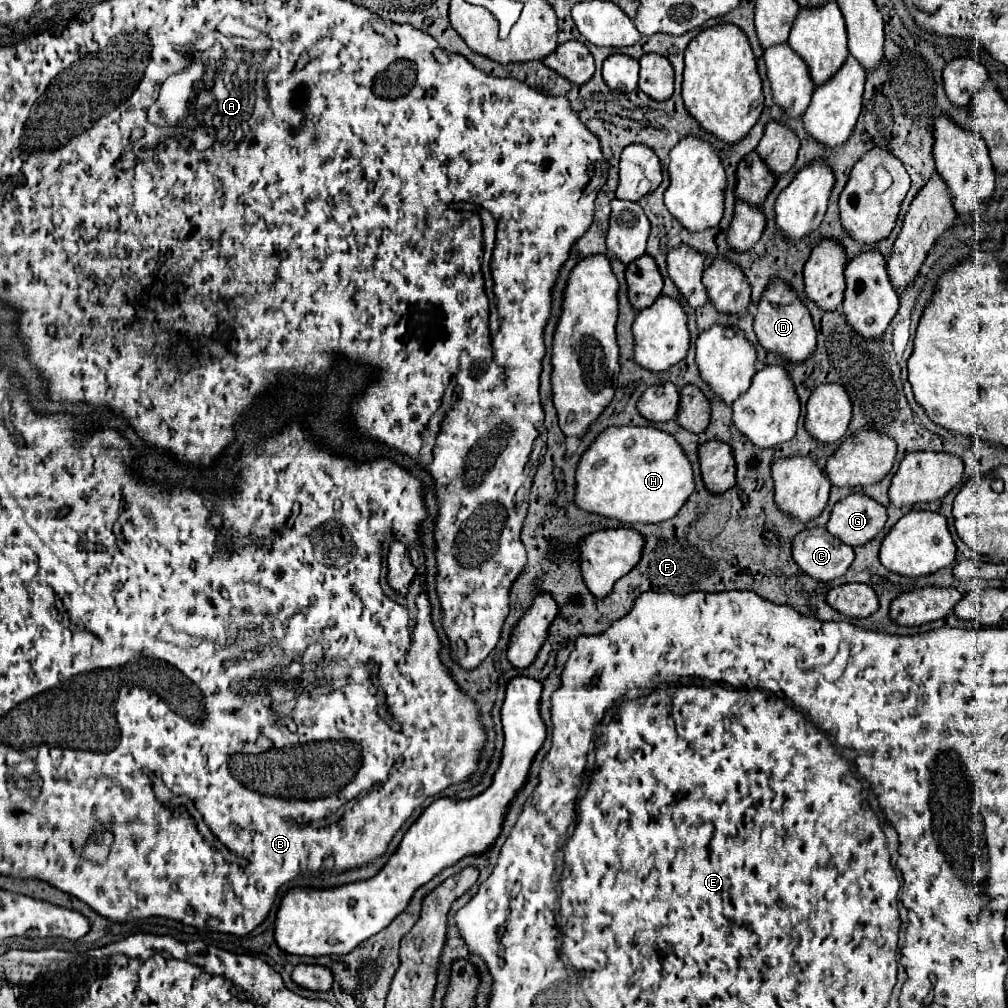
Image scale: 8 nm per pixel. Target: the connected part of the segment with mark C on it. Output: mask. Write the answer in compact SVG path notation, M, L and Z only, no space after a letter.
M813 528L793 540L793 560L807 576L831 582L849 570L853 548L833 538L825 528Z

